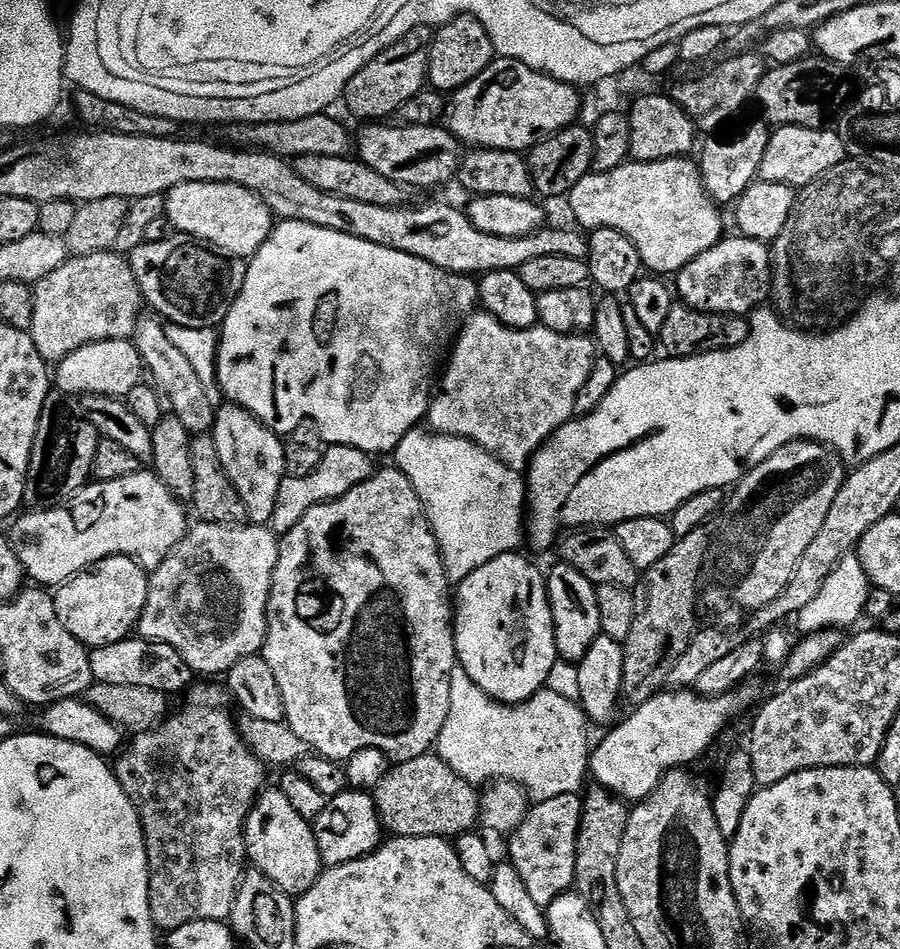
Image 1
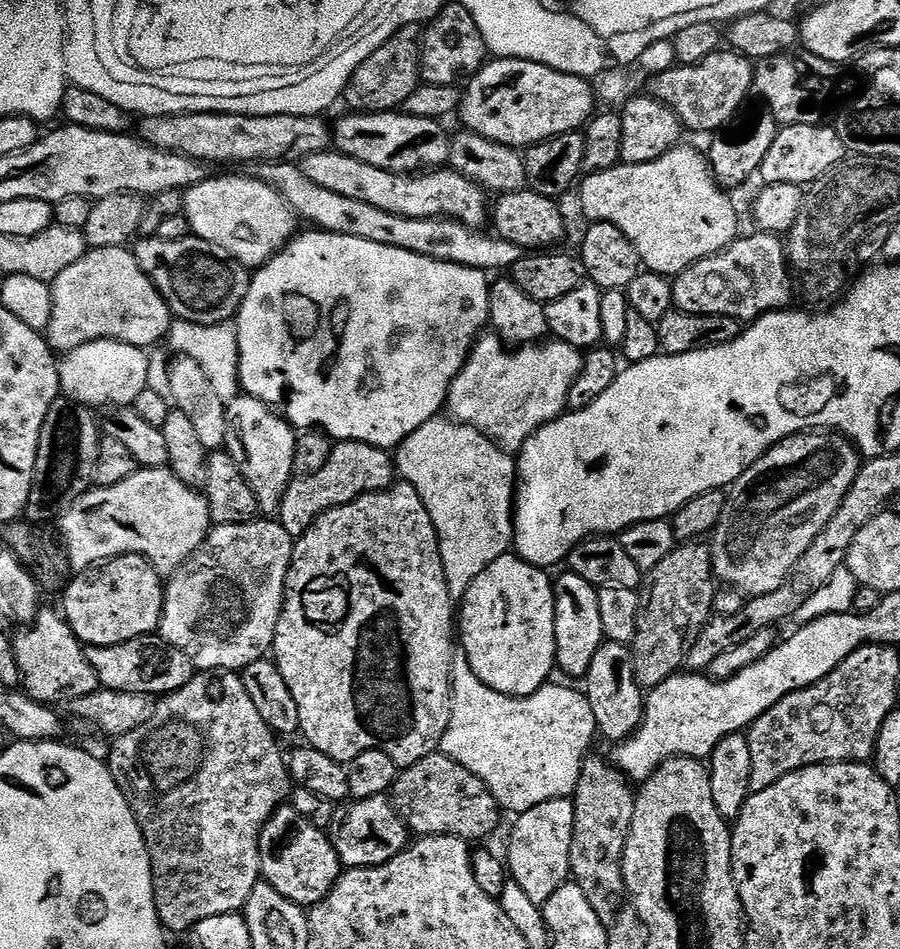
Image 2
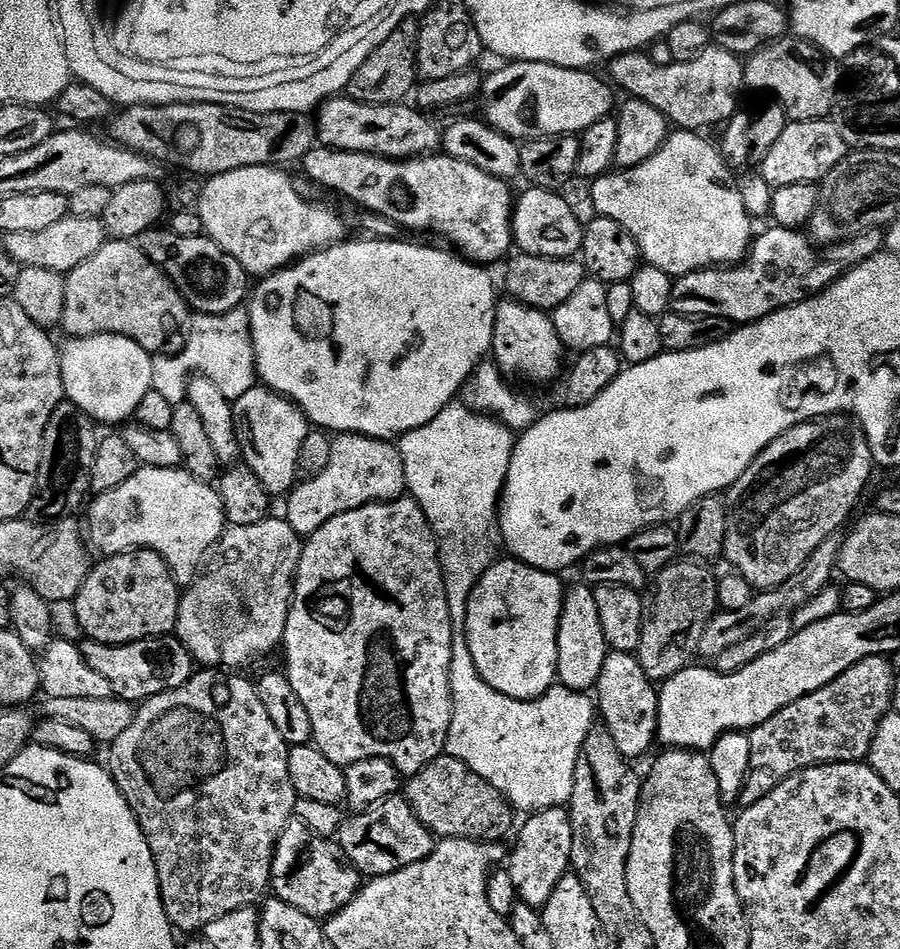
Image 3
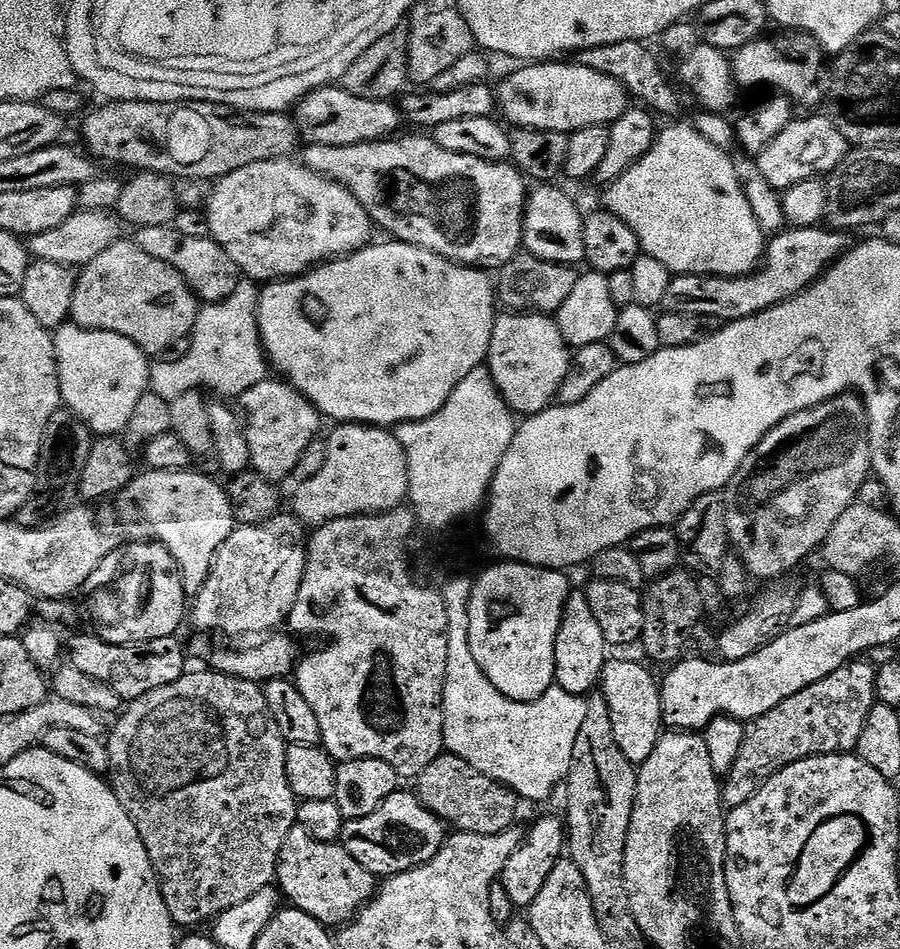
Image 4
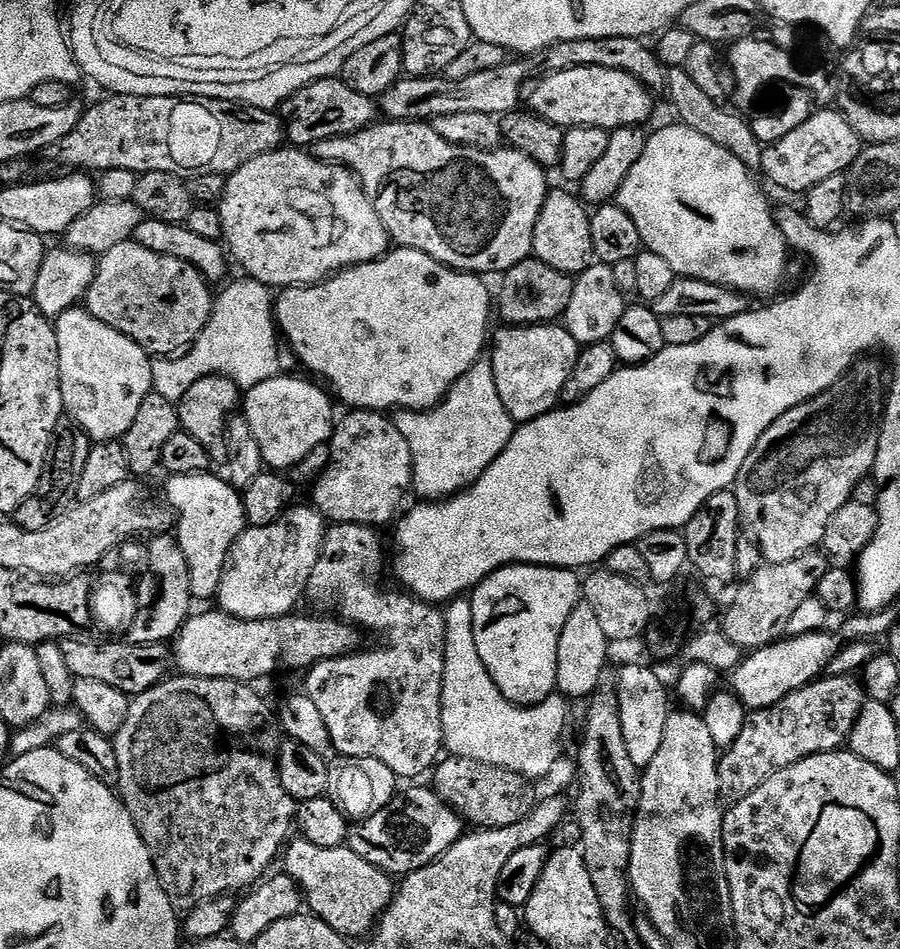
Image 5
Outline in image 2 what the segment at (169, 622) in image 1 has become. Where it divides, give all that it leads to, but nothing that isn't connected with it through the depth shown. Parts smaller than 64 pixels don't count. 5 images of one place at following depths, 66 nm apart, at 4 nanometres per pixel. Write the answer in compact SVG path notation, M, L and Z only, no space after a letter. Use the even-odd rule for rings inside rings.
M257 518L245 524L217 524L191 558L167 577L159 639L182 650L193 669L200 672L239 673L250 662L265 659L272 651L284 587L292 561L294 538L272 518Z

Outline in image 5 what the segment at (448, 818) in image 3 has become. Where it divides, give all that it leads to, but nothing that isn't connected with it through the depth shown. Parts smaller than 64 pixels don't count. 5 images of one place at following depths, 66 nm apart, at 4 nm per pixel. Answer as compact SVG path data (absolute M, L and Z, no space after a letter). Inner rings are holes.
M449 755L441 759L430 779L436 795L450 805L461 820L477 829L514 826L514 822L522 822L522 818L526 818L526 814L530 814L530 810L534 810L538 803L538 795L532 789L535 788L533 781L517 772L474 762L470 758Z

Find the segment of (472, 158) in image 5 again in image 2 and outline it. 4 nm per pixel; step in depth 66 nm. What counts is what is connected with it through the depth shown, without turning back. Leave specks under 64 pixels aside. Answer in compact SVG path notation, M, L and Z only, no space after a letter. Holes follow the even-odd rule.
M335 150L310 154L301 160L301 170L306 178L311 178L318 186L326 190L334 190L334 194L343 194L346 198L355 198L357 202L370 202L370 206L378 206L378 210L386 210L390 214L398 214L406 218L430 218L431 216L443 216L450 220L457 220L459 224L465 224L467 228L483 229L484 223L490 220L490 204L484 201L485 189L472 180L467 180L462 174L451 170L433 170L423 174L403 176L402 174L390 174L390 170L378 170L378 166L370 166L366 162L358 162L358 158L344 156Z

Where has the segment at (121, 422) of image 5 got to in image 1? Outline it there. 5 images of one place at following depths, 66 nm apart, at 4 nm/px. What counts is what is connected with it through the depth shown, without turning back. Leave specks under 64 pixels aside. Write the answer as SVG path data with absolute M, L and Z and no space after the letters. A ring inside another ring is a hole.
M131 339L103 340L74 350L54 368L54 384L67 396L83 398L86 396L114 396L126 398L134 386L142 382L145 375L144 359L141 358Z

